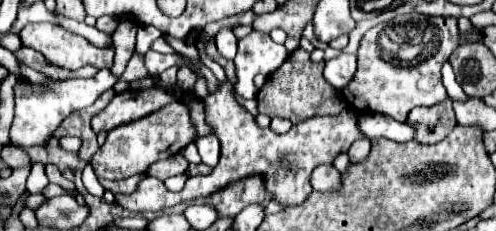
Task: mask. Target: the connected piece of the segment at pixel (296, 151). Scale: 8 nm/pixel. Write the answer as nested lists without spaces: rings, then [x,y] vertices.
[[[223,83],[217,93],[211,93],[205,99],[205,109],[207,109],[207,123],[213,127],[219,143],[221,143],[221,159],[217,167],[209,175],[195,175],[189,177],[185,187],[179,192],[169,191],[163,181],[145,175],[145,179],[139,183],[137,191],[129,195],[117,195],[117,203],[133,213],[143,213],[143,211],[161,211],[165,207],[173,207],[181,201],[187,199],[201,199],[209,197],[215,191],[225,189],[227,185],[241,181],[245,177],[261,175],[265,179],[265,189],[273,195],[273,199],[283,205],[301,205],[309,193],[313,191],[311,187],[311,173],[319,165],[333,165],[335,157],[341,153],[347,153],[351,143],[365,137],[357,129],[357,115],[349,113],[347,109],[341,111],[339,115],[327,115],[327,117],[309,117],[303,123],[293,125],[285,135],[273,133],[269,127],[261,129],[253,115],[237,103],[237,99],[231,93],[231,83]]]

